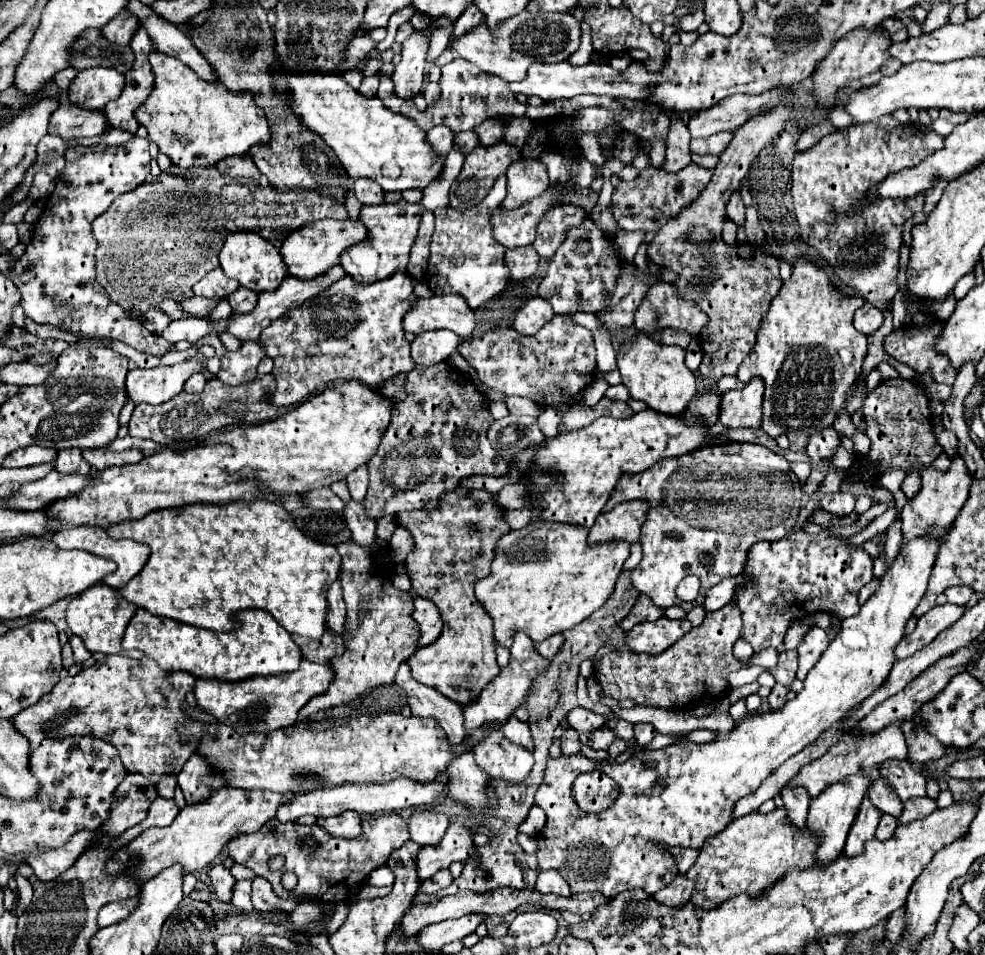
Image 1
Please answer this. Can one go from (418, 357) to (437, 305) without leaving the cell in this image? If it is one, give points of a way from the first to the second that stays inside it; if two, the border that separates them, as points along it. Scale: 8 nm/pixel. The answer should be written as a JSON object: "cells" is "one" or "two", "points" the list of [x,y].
{"cells":"two","points":[[417,336],[419,336],[421,333],[424,333],[425,331],[448,329],[449,331],[454,331],[457,335],[459,335],[459,337],[462,338]]}

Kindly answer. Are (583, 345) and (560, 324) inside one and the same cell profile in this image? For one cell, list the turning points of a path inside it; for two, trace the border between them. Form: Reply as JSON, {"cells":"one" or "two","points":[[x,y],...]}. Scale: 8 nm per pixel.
{"cells":"one","points":[[585,343]]}

